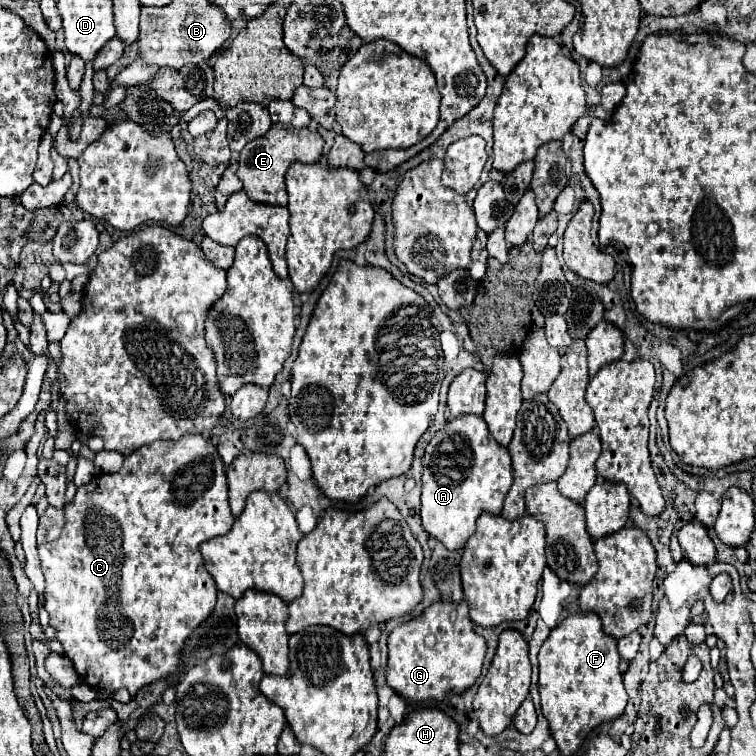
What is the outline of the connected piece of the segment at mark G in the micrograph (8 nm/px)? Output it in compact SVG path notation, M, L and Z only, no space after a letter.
M439 601L439 603L433 603L431 607L427 607L423 611L423 615L411 619L409 623L397 625L389 633L389 659L387 659L385 683L397 695L401 695L407 703L421 703L421 701L429 701L429 699L439 701L449 693L459 695L465 689L469 689L477 681L477 677L481 675L485 651L487 651L485 639L473 631L467 601L463 601L461 605Z

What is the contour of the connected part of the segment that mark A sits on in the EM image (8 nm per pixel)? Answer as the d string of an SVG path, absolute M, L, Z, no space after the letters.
M463 415L449 421L435 437L429 441L423 457L423 493L421 493L421 523L423 529L441 541L449 551L463 551L469 537L475 533L475 521L481 513L501 515L503 499L513 483L511 471L511 455L507 447L501 447L493 441L483 417L479 415Z

